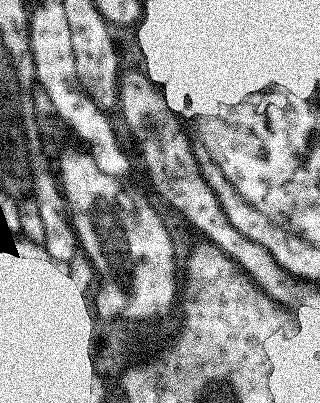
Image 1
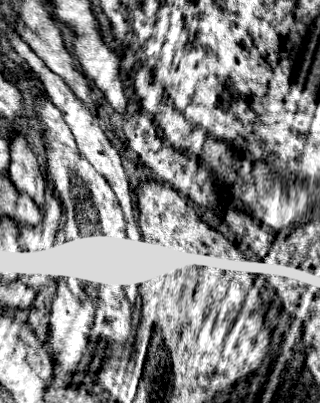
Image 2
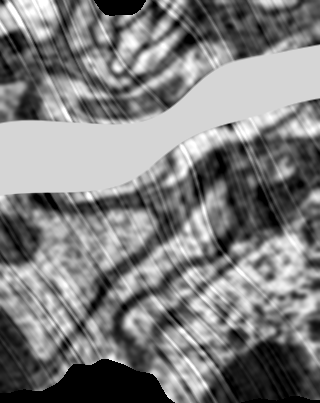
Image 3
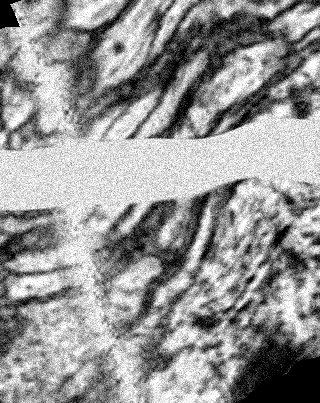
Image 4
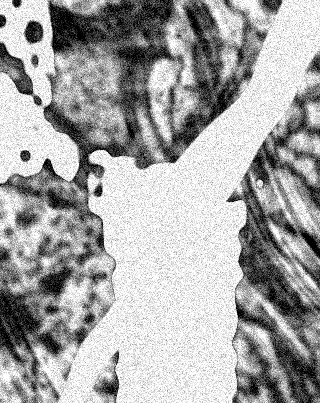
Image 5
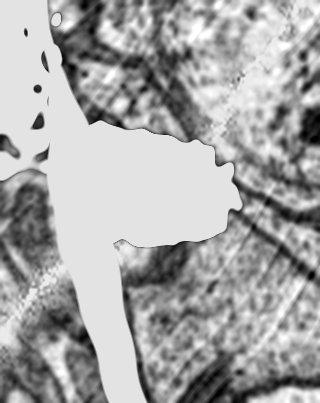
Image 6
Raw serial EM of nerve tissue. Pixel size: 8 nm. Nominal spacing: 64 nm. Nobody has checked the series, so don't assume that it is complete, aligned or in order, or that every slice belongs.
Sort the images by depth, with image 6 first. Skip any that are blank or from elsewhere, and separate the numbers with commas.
6, 1, 3, 2, 4, 5

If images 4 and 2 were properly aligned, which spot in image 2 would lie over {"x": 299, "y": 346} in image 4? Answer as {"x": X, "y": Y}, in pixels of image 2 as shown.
{"x": 298, "y": 33}

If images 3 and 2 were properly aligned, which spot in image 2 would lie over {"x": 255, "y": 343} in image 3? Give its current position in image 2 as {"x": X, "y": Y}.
{"x": 287, "y": 72}

